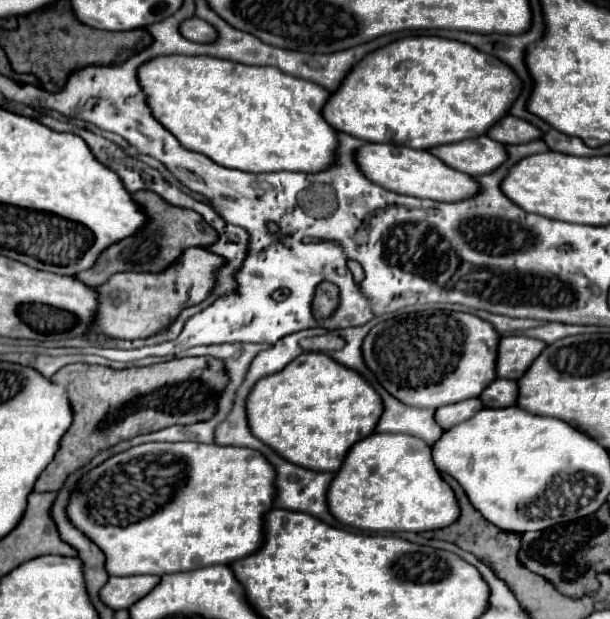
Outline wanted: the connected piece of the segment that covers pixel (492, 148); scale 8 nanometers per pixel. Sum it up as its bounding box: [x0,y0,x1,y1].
[428,135,506,177]

